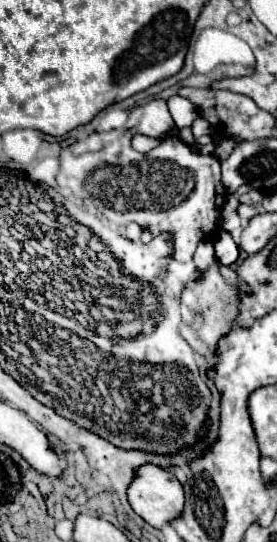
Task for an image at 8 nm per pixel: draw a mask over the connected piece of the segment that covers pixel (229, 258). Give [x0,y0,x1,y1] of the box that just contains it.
[214,230,240,266]

